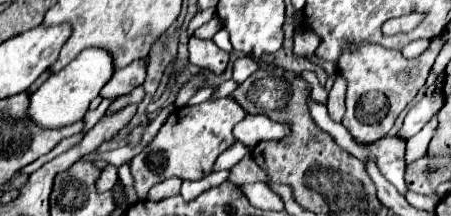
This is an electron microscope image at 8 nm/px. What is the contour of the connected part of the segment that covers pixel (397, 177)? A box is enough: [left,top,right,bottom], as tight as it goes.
[307,93,409,195]

